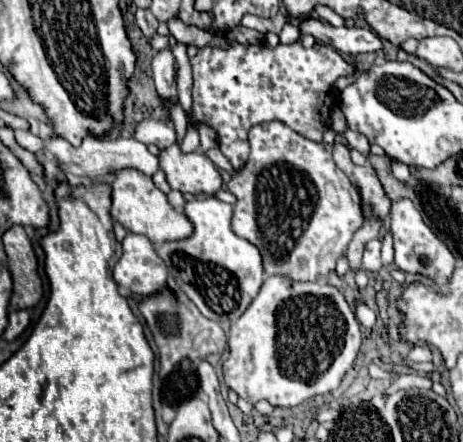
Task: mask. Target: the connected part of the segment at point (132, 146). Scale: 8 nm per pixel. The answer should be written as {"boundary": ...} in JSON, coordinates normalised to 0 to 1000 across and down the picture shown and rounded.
{"boundary":[[[35,296],[35,319],[56,333],[60,342],[69,346],[82,346],[91,337],[104,337],[108,346],[121,351],[125,369],[130,369],[130,382],[138,387],[151,421],[162,423],[168,419],[194,419],[201,414],[201,405],[220,403],[216,410],[227,410],[225,400],[235,403],[235,414],[242,412],[244,391],[251,387],[263,387],[263,382],[294,382],[320,400],[328,400],[337,387],[341,387],[341,355],[328,351],[320,342],[315,328],[307,328],[302,319],[289,319],[289,314],[268,314],[268,310],[255,310],[255,314],[212,314],[212,310],[199,310],[199,305],[186,305],[177,328],[164,337],[156,333],[147,319],[138,319],[134,310],[117,310],[117,314],[86,314],[78,305],[69,305],[65,296]]]}

